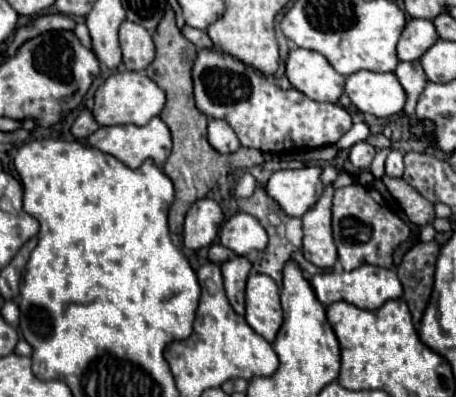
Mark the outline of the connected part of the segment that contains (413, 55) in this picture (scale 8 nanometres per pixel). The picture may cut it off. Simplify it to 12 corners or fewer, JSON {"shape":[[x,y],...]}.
{"shape":[[409,19],[399,61],[417,61],[439,37],[427,19]]}

